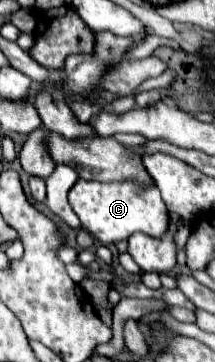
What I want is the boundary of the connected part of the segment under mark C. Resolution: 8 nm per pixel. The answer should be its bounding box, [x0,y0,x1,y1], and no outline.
[69,179,169,245]

